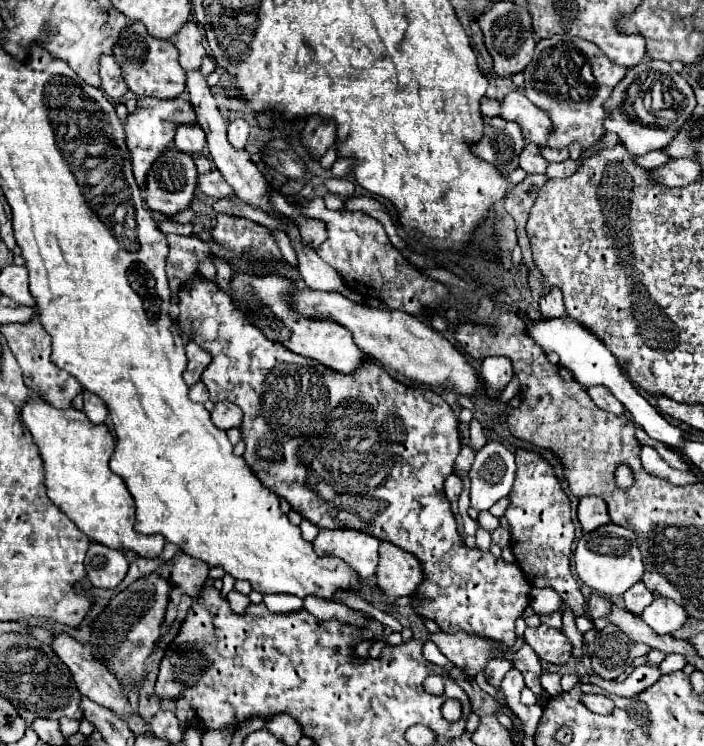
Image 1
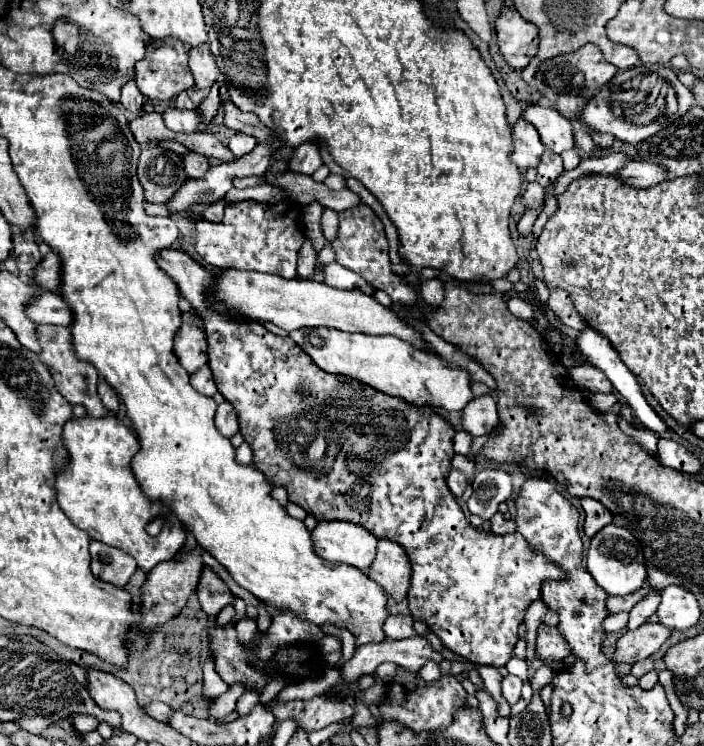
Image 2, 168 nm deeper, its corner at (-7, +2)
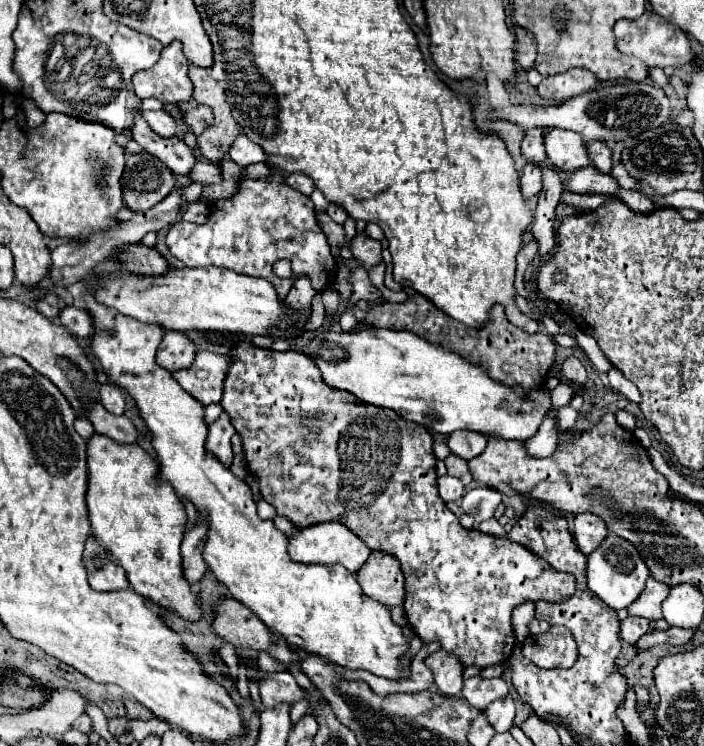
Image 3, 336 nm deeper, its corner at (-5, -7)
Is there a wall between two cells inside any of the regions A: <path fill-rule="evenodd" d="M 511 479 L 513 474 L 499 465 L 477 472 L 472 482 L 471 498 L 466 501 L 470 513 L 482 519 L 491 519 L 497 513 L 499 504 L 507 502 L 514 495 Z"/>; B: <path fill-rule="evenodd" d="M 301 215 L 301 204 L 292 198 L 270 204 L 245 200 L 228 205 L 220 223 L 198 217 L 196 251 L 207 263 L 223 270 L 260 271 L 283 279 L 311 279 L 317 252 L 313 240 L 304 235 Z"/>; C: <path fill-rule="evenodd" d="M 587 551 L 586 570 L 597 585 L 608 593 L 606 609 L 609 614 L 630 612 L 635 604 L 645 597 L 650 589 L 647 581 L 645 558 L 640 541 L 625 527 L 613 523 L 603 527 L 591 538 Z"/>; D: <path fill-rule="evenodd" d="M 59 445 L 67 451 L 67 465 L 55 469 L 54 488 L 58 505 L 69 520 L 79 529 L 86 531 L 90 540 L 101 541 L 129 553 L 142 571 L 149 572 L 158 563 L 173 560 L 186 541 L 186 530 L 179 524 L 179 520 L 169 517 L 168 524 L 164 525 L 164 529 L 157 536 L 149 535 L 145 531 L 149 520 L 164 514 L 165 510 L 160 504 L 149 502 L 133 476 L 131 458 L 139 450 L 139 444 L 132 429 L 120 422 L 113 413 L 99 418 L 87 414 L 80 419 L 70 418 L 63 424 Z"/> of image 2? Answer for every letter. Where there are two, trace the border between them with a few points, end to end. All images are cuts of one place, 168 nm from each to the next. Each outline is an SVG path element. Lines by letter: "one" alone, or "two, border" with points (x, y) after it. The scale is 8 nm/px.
A: one
B: two, border (306, 236), (297, 254), (295, 270), (297, 276)
C: two, border (647, 581), (636, 591), (626, 595), (608, 595)
D: one

